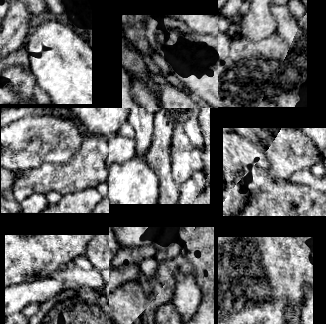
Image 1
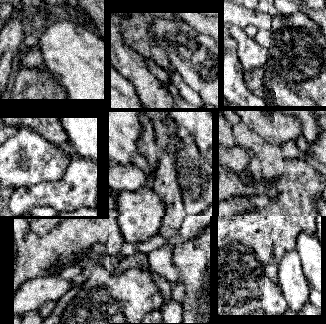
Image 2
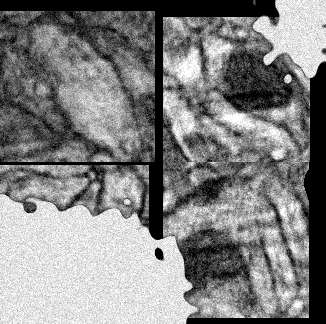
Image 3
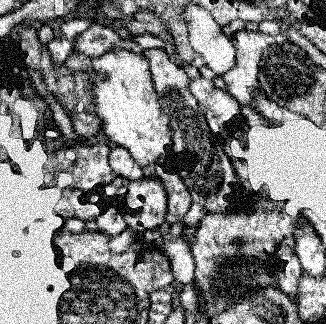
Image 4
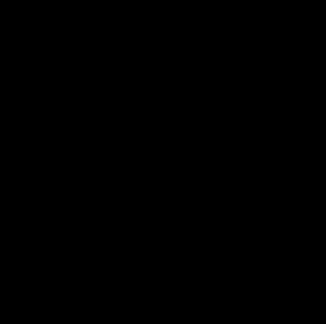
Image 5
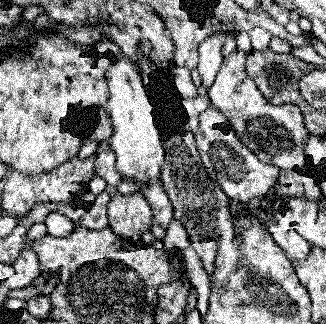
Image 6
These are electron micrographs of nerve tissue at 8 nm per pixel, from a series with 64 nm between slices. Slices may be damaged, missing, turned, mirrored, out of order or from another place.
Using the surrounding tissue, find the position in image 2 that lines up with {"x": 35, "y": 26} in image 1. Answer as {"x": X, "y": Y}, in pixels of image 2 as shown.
{"x": 41, "y": 21}

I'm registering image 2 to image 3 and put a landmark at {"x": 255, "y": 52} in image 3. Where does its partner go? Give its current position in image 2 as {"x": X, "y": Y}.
{"x": 294, "y": 23}

